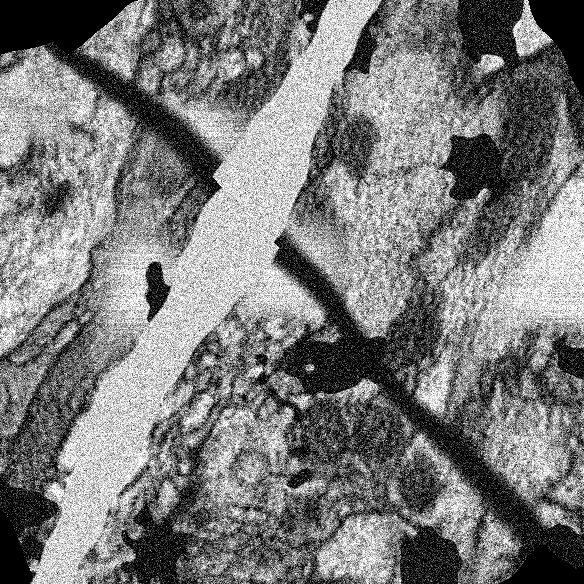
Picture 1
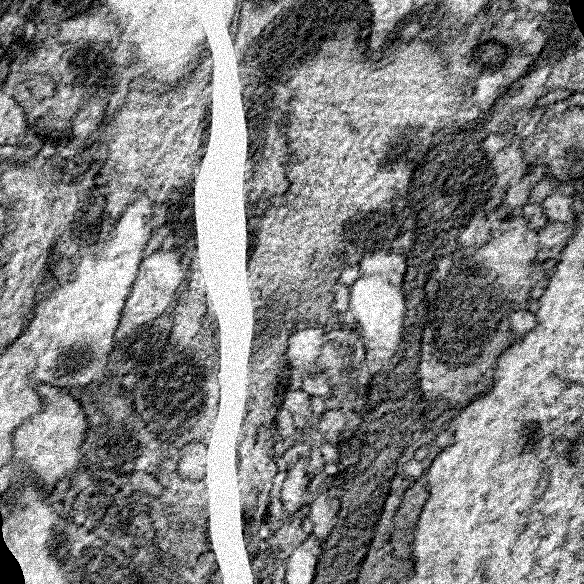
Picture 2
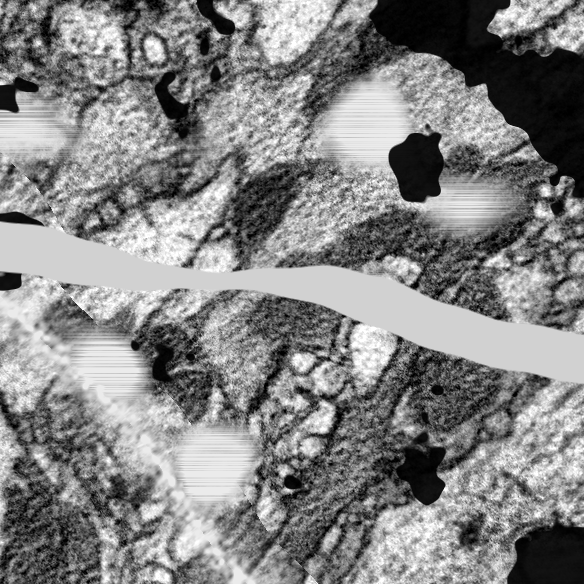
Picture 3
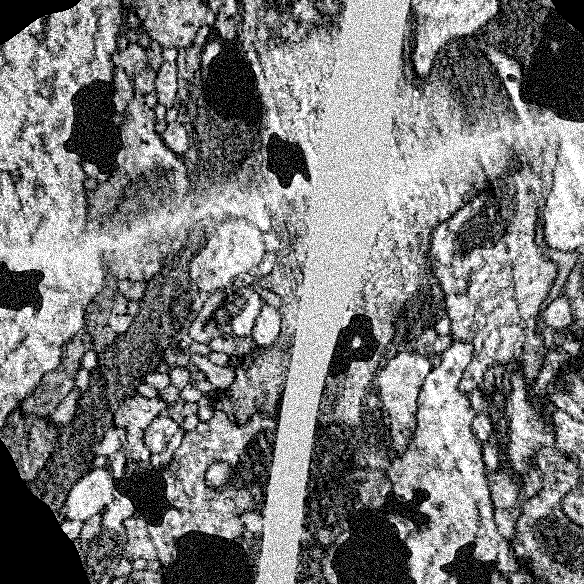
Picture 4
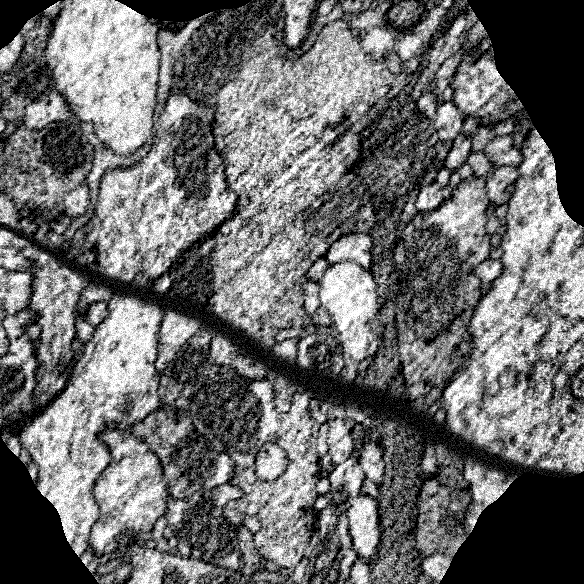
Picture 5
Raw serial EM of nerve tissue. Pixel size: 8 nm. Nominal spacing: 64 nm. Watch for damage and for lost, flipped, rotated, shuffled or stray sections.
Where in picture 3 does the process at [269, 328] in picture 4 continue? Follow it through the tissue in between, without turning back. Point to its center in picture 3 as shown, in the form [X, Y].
[300, 362]

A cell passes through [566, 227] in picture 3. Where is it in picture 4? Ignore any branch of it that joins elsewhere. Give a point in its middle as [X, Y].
[166, 83]

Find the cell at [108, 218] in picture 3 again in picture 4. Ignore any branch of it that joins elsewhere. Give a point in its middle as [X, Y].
[482, 429]

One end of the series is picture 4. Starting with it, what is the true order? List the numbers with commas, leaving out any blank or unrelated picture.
4, 5, 2, 1, 3

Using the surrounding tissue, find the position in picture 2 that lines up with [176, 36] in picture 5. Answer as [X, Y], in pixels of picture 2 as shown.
[258, 18]

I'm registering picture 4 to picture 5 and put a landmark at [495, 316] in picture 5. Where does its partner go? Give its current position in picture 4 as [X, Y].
[65, 203]

